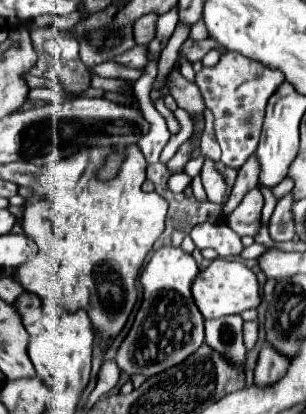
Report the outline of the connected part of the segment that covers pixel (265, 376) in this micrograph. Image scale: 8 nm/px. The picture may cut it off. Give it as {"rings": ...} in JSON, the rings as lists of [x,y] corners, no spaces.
{"rings":[[[265,344],[259,352],[259,360],[255,366],[255,386],[259,388],[267,388],[273,386],[277,380],[281,380],[287,372],[287,358],[281,356],[279,352],[273,352],[273,348],[269,348],[269,344]]]}

